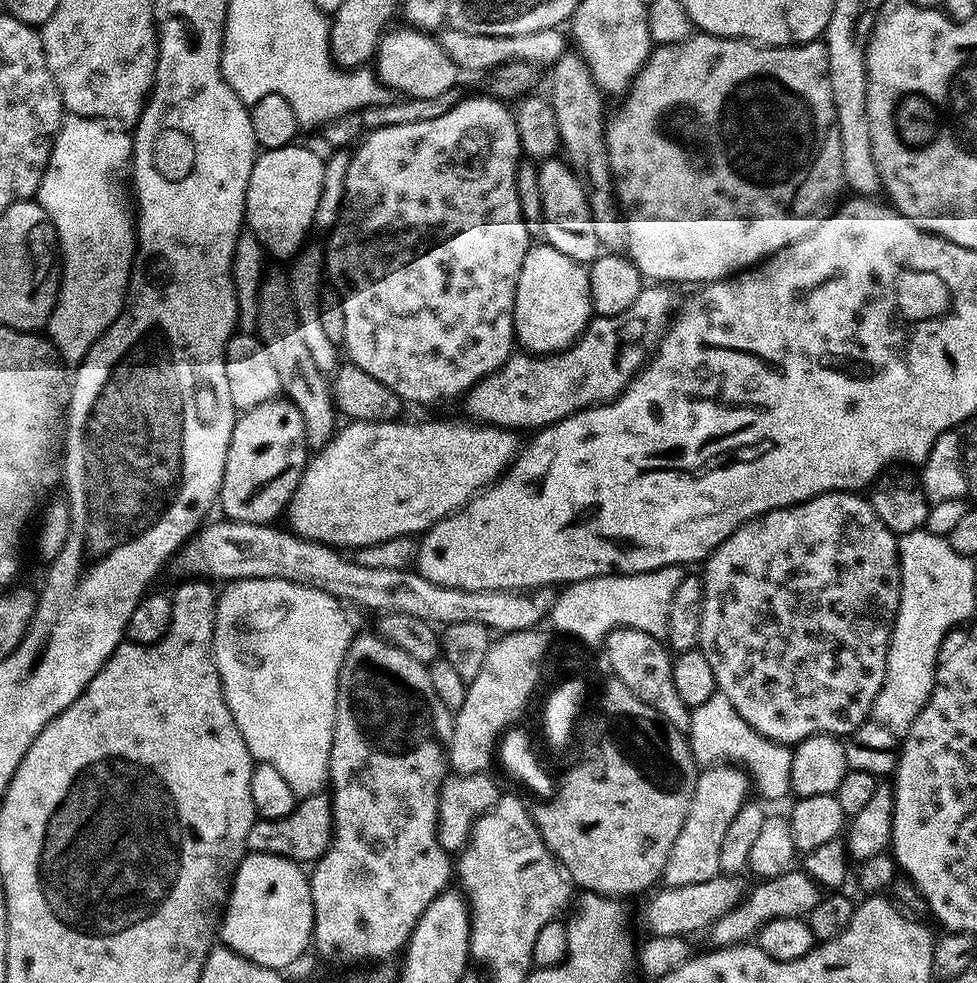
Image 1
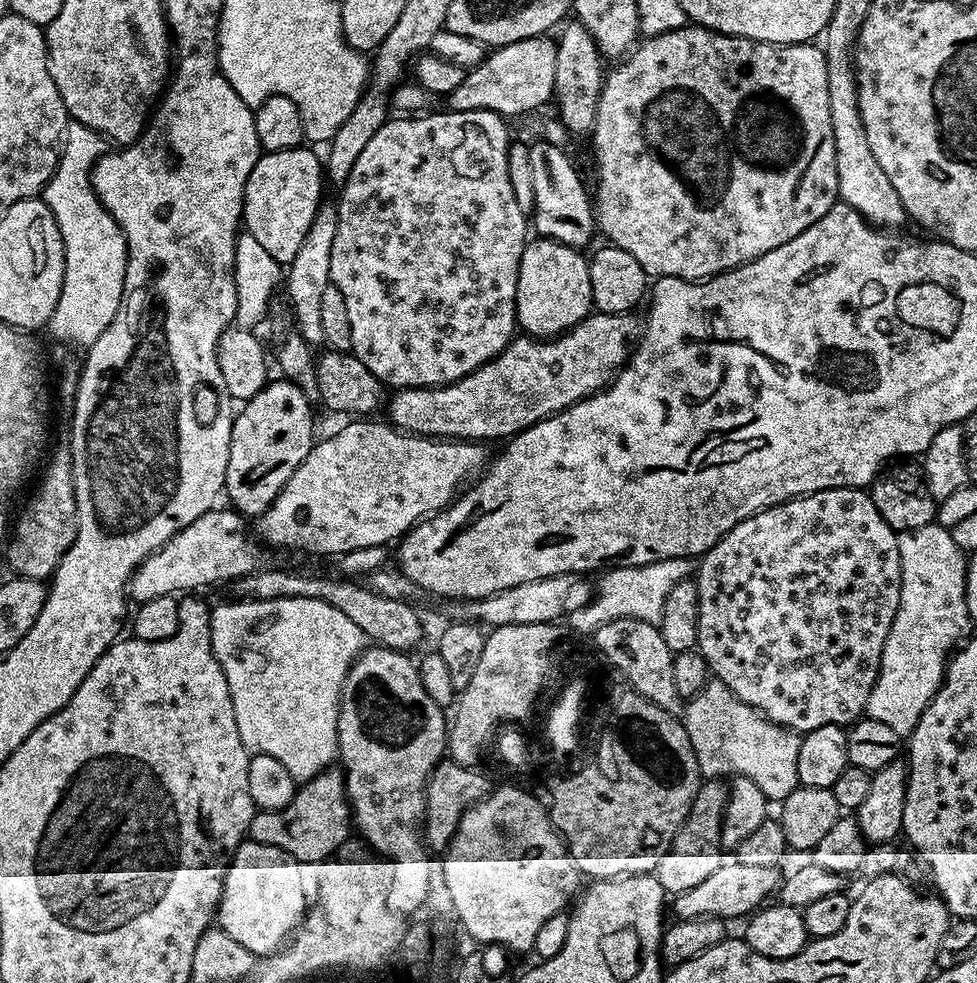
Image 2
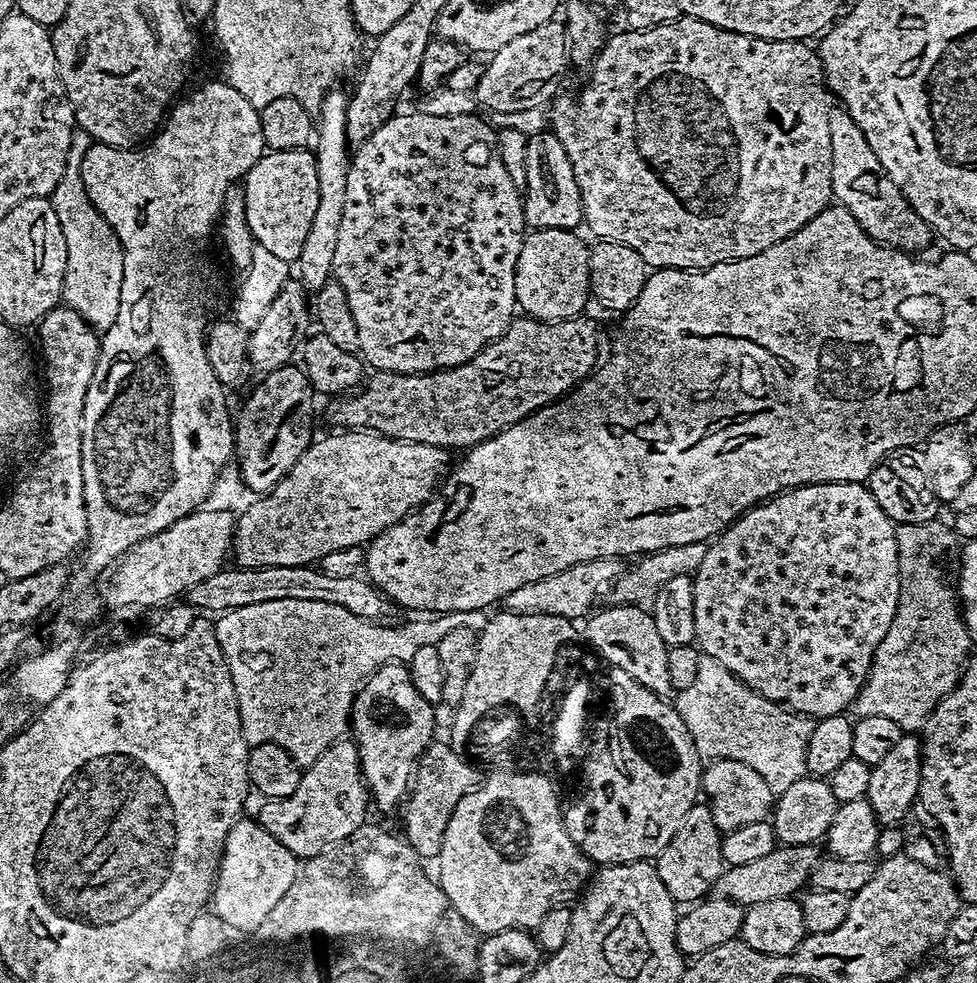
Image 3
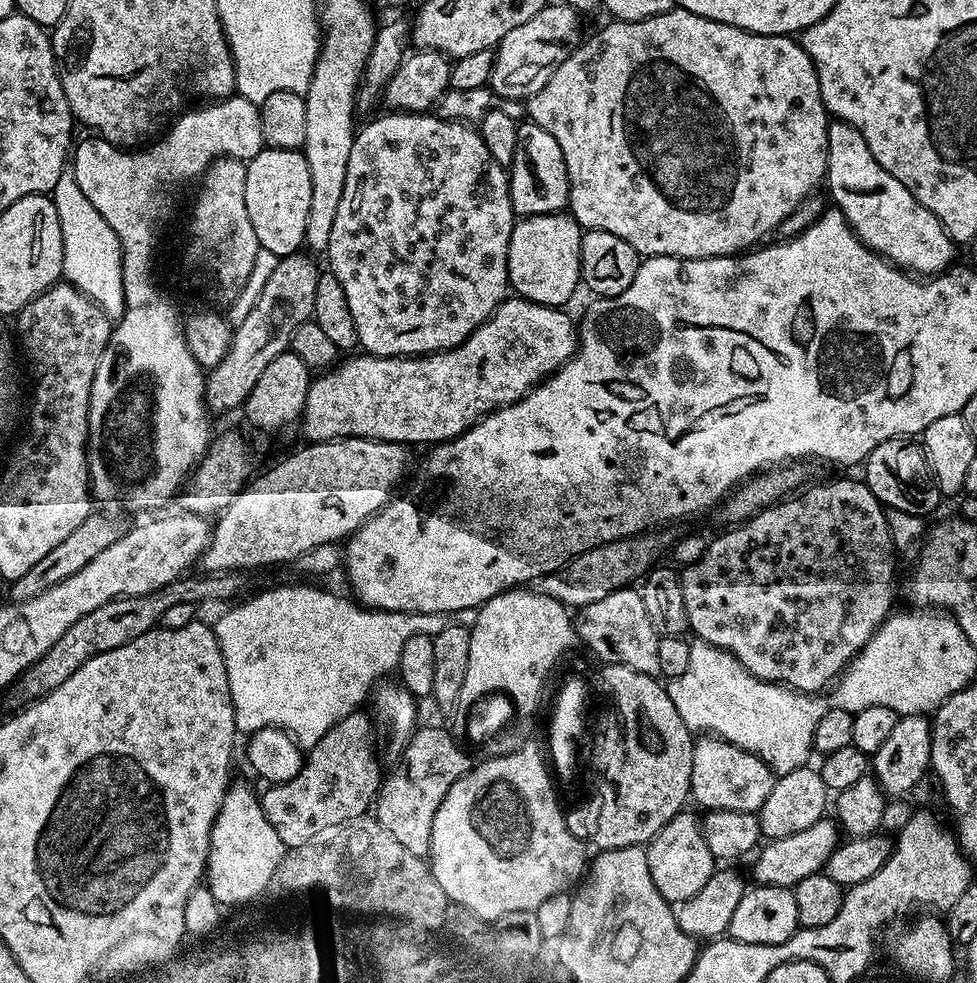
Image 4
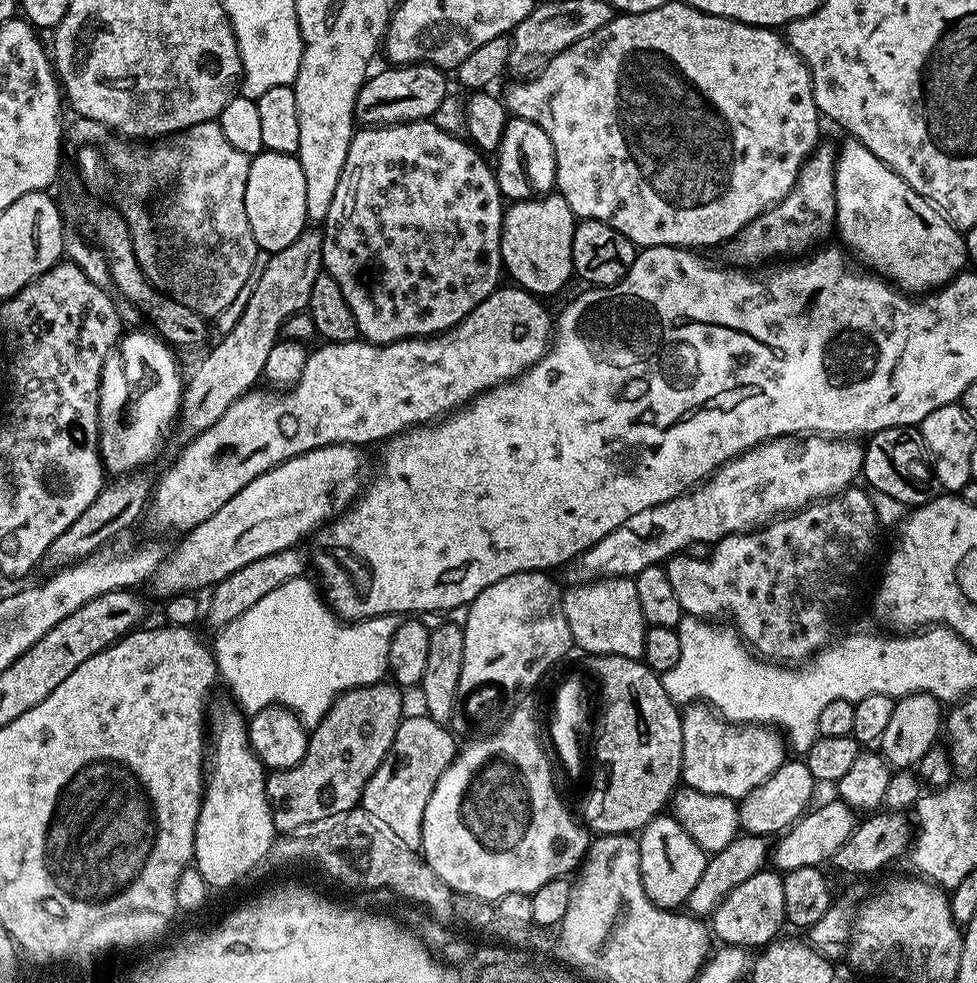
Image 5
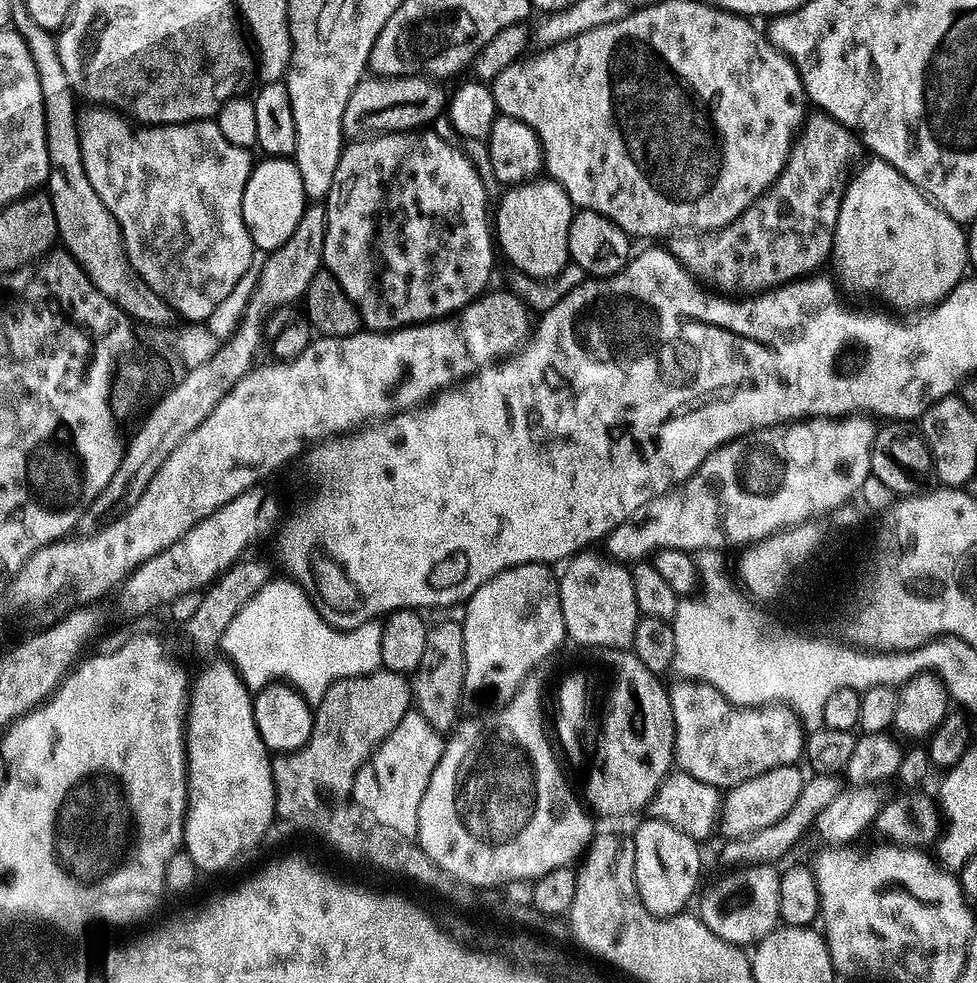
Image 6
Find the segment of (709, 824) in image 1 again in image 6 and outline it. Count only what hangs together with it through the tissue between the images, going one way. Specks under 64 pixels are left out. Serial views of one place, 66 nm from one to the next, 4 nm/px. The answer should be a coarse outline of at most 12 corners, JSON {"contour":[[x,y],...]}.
{"contour":[[647,818],[631,837],[638,894],[678,916],[697,895],[700,848]]}

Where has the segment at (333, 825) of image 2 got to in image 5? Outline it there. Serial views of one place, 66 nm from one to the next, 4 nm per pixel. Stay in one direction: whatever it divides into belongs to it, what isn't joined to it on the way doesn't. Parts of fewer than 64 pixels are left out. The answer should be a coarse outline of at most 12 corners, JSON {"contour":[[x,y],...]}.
{"contour":[[395,683],[344,692],[302,762],[267,777],[277,833],[360,804],[405,715]]}

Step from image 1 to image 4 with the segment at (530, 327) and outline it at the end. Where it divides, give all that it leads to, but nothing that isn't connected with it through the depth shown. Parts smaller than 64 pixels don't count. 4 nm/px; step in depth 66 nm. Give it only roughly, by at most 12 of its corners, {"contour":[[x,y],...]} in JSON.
{"contour":[[571,214],[512,225],[508,282],[560,308],[580,288],[582,229]]}

